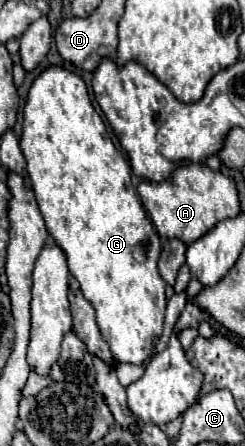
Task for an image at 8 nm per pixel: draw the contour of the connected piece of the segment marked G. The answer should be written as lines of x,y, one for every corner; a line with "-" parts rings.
48,66
32,82
24,106
20,148
26,158
26,172
46,230
66,254
68,270
80,282
86,300
94,306
100,334
108,342
112,358
120,364
142,364
152,356
164,326
166,282
156,268
160,258
160,238
132,184
132,170
110,140
100,114
90,102
88,88
78,74
62,66

